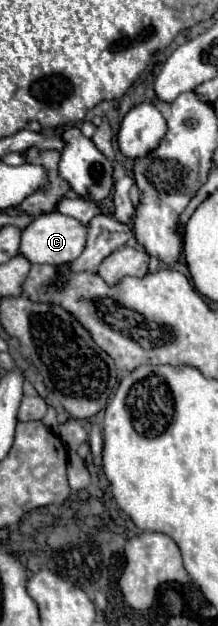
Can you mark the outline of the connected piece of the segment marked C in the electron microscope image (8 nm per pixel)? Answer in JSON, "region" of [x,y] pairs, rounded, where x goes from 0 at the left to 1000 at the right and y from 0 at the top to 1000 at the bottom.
{"region":[[[239,337],[239,340],[165,347],[101,369],[83,404],[119,411],[138,420],[312,420],[376,404],[385,385],[394,385],[394,363],[376,363],[349,350],[312,343]]]}

